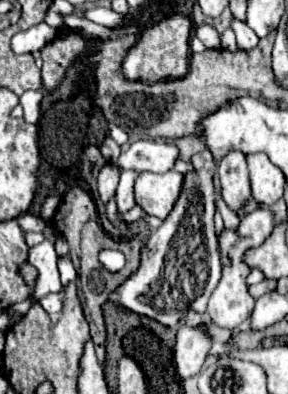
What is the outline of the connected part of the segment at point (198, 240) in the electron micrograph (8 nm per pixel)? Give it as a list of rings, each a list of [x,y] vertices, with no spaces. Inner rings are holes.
[[[208,150],[196,154],[192,158],[194,172],[184,174],[182,194],[172,208],[170,216],[162,222],[158,230],[148,238],[146,250],[140,252],[140,266],[134,274],[130,274],[112,294],[110,300],[130,312],[140,316],[148,316],[172,330],[176,330],[182,314],[186,310],[198,310],[198,314],[206,312],[206,304],[210,294],[214,292],[222,264],[218,254],[216,230],[214,230],[214,160]],[[182,274],[190,274],[190,298],[182,292]]]

